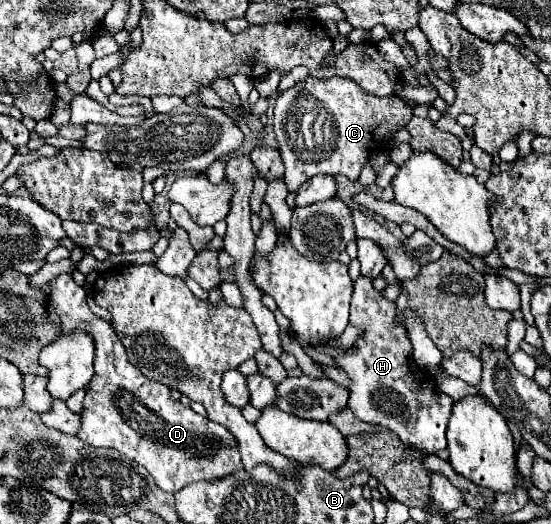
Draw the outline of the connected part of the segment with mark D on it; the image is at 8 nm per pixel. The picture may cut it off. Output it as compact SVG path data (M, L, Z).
M69 273L51 281L49 303L61 317L63 331L81 329L95 339L95 375L87 385L83 403L83 425L79 439L93 447L111 447L143 465L163 491L179 491L193 481L211 481L231 475L241 467L237 439L227 427L197 415L181 401L173 401L169 387L141 375L127 359L127 353L113 327L91 313L85 301L85 289Z

